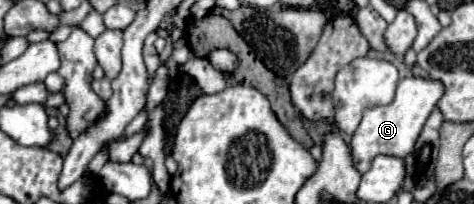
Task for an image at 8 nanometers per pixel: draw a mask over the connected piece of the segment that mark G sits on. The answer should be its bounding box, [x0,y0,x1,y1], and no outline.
[350,77,444,173]

